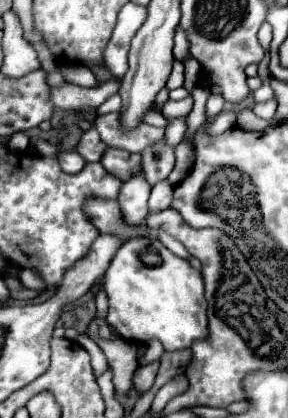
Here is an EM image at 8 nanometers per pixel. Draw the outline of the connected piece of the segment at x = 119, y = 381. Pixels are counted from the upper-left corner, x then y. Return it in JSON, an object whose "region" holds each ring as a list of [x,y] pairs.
{"region":[[[93,318],[88,327],[90,337],[102,347],[102,351],[108,357],[110,369],[112,369],[112,381],[114,381],[114,389],[116,393],[128,393],[132,391],[134,383],[132,383],[132,375],[138,367],[138,357],[136,357],[136,343],[128,343],[128,341],[104,341],[97,334],[97,328],[106,323],[105,318]]]}

